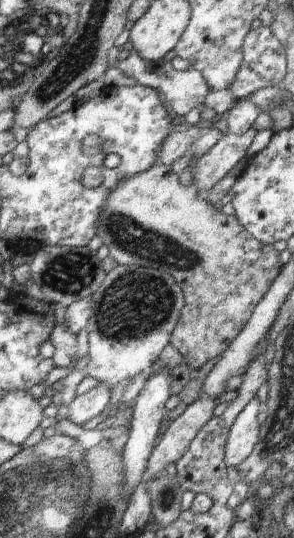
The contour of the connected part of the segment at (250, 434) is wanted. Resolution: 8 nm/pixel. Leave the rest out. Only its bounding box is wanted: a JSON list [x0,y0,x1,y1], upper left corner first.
[225,397,263,468]

